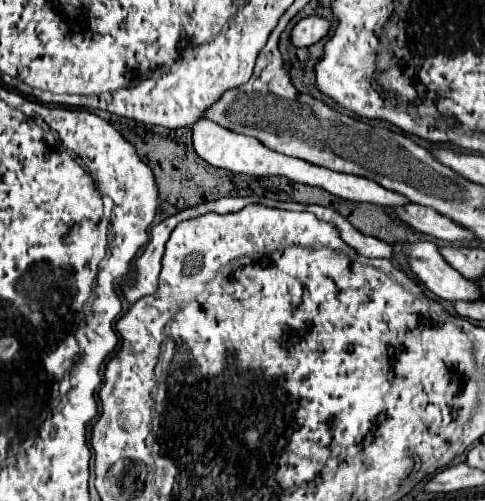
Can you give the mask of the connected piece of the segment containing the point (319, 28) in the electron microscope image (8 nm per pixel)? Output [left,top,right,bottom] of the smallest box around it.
[292,17,330,47]

